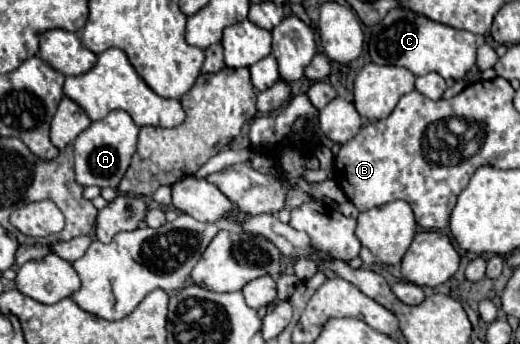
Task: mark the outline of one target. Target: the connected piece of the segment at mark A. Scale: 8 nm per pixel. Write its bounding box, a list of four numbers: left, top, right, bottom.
[74,110,138,188]

